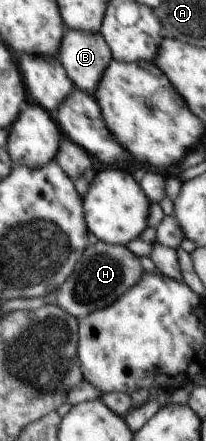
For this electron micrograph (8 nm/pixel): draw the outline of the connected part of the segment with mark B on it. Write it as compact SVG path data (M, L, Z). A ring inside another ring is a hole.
M66 28L56 57L63 64L72 84L94 95L105 68L111 62L112 52L101 33Z

